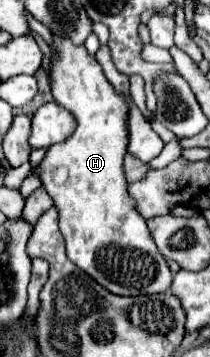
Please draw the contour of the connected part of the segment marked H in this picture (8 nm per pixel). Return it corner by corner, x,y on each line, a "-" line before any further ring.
52,36
52,44
54,44
54,52
50,54
52,94
58,104
62,104
76,116
78,126
68,140
48,148
48,156
40,162
40,166
34,166
32,172
40,178
42,186
46,188
46,192
52,196
54,204
60,210
60,230
66,238
66,254
78,268
82,268
90,278
94,278
100,286
104,286
112,294
138,296
138,294
166,292
170,290
172,284
170,268
164,256
158,252
154,240
150,238
146,222
144,218
140,218
140,212
136,210
136,202
132,202
132,196
128,194
128,182
122,166
124,156
128,152
126,150
128,102
104,78
100,64
96,64
96,58
88,54
84,46
76,46
72,44
72,40
64,36

